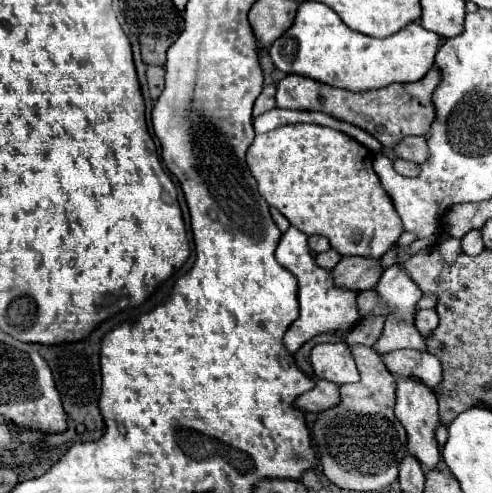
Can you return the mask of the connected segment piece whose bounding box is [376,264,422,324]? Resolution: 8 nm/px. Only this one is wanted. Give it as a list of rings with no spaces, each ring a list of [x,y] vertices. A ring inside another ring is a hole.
[[[394,264],[384,270],[376,292],[380,294],[382,302],[392,308],[392,314],[404,322],[414,322],[414,306],[422,298],[422,292],[406,274],[402,264]]]

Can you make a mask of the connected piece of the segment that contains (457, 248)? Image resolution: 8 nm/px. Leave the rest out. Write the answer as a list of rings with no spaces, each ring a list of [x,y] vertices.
[[[456,238],[446,240],[444,244],[440,244],[440,252],[442,252],[442,258],[446,258],[448,262],[454,262],[454,258],[462,253],[461,240]]]

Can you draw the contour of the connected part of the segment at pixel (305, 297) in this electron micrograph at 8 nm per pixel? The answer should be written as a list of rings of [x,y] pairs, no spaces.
[[[290,226],[284,234],[282,240],[276,248],[276,260],[290,270],[298,278],[298,298],[300,298],[300,318],[288,328],[284,336],[284,344],[288,352],[296,352],[302,344],[312,340],[318,334],[348,334],[358,322],[360,322],[360,312],[356,306],[356,294],[354,290],[348,288],[336,288],[330,270],[324,270],[316,266],[314,254],[308,250],[306,236]]]

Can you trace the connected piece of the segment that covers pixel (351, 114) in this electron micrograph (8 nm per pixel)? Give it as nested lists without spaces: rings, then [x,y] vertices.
[[[432,68],[422,80],[414,82],[414,84],[392,84],[388,88],[384,88],[382,92],[378,90],[368,90],[368,92],[350,92],[350,90],[340,90],[340,88],[332,88],[328,84],[316,82],[312,78],[306,76],[298,76],[298,74],[288,74],[286,78],[282,78],[278,82],[278,92],[276,92],[276,106],[278,108],[290,108],[290,110],[318,110],[324,114],[330,114],[338,120],[344,120],[348,124],[354,124],[358,128],[364,128],[366,132],[370,132],[372,136],[378,138],[378,142],[386,148],[394,148],[402,138],[406,136],[422,136],[428,134],[430,124],[434,122],[434,106],[432,106],[432,92],[434,88],[440,84],[440,70]]]

